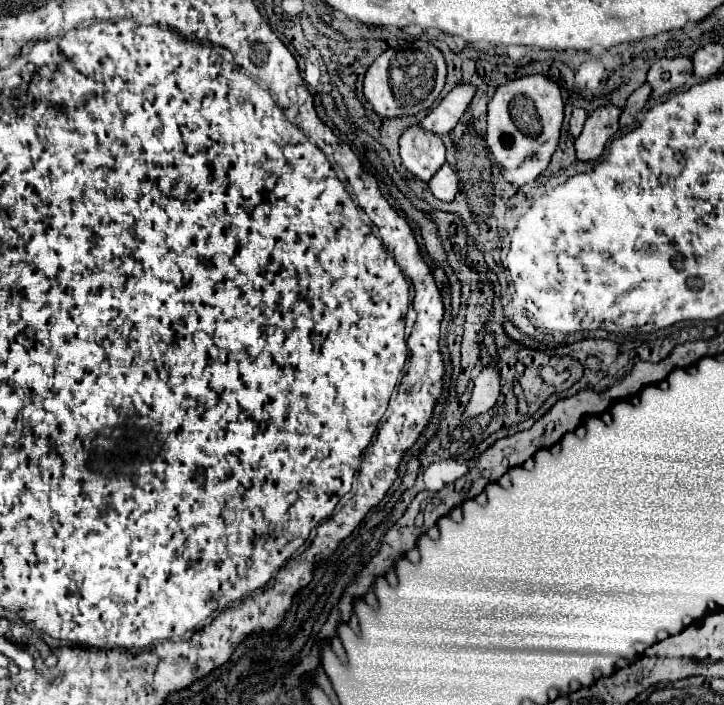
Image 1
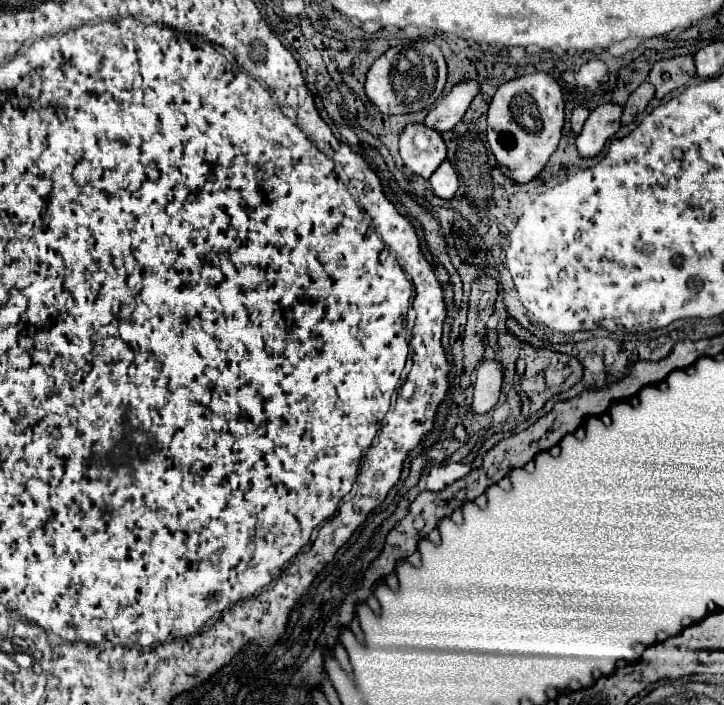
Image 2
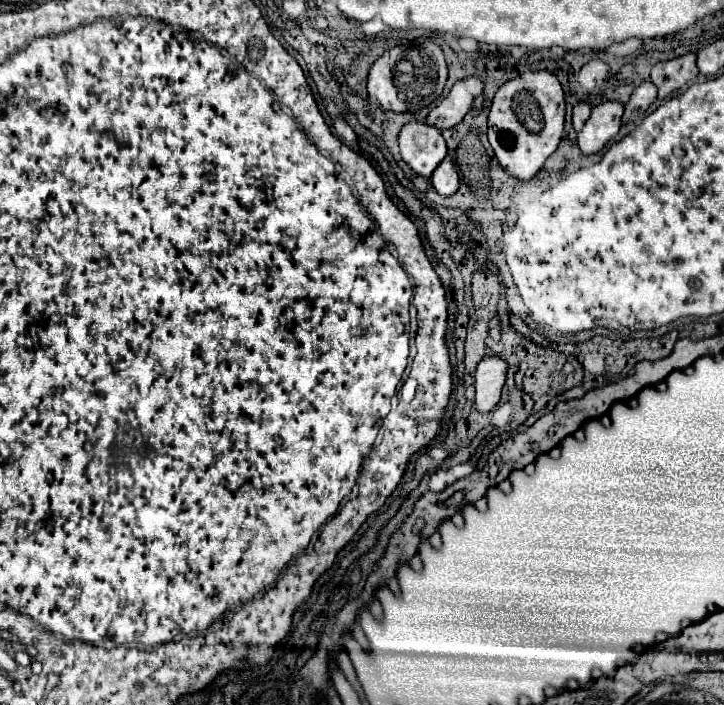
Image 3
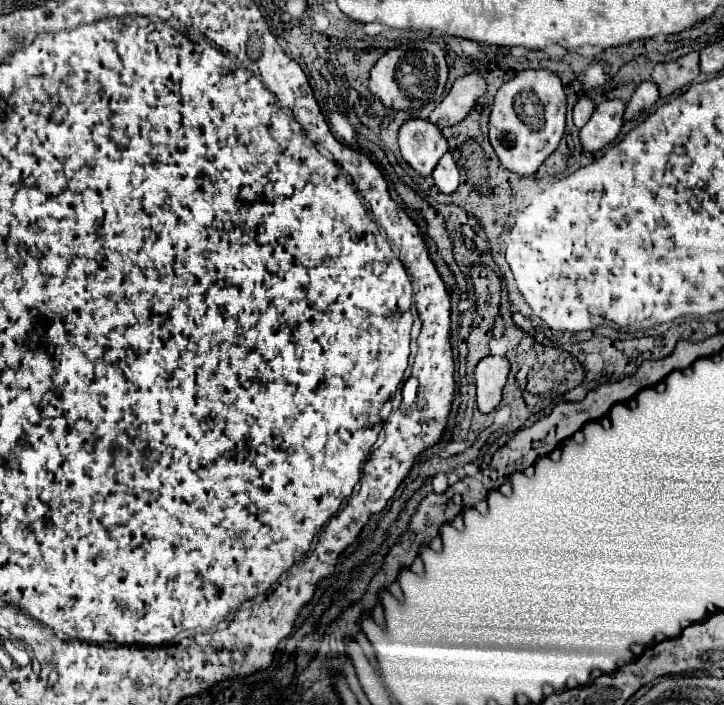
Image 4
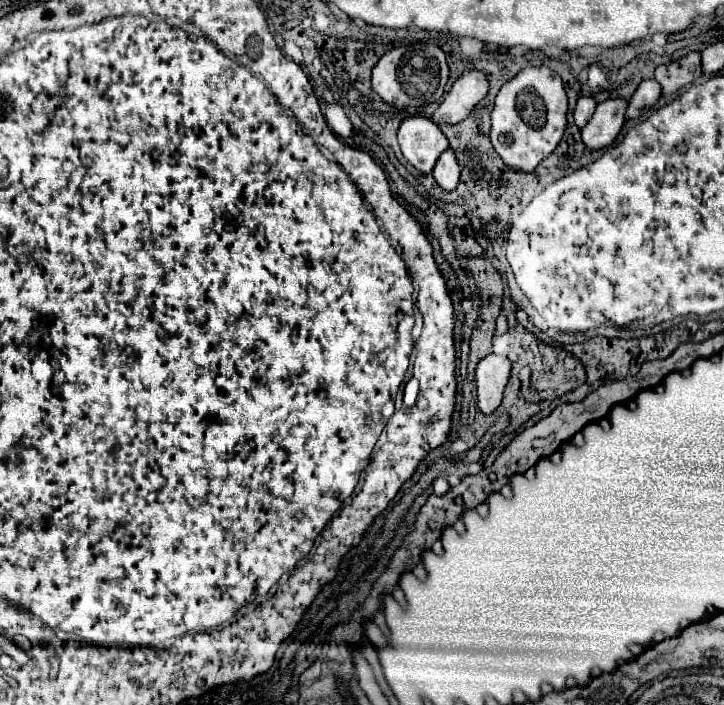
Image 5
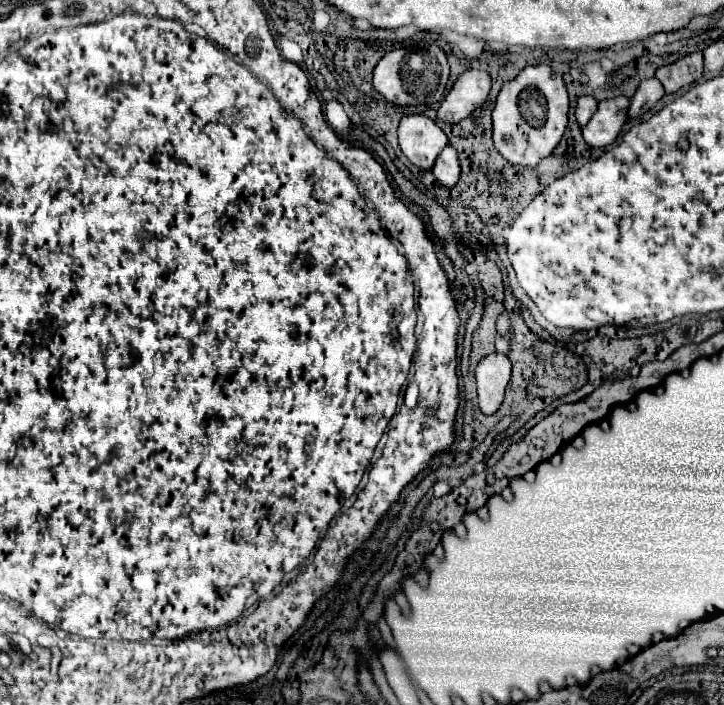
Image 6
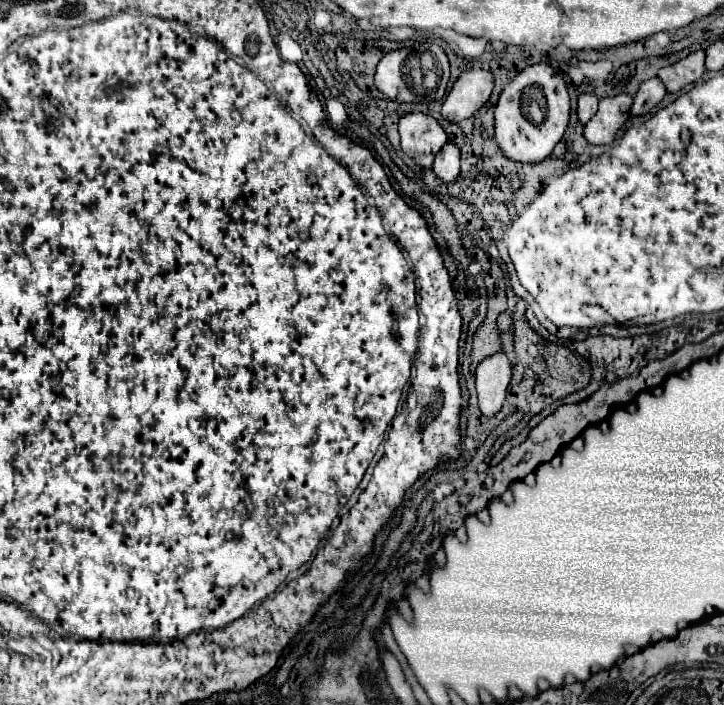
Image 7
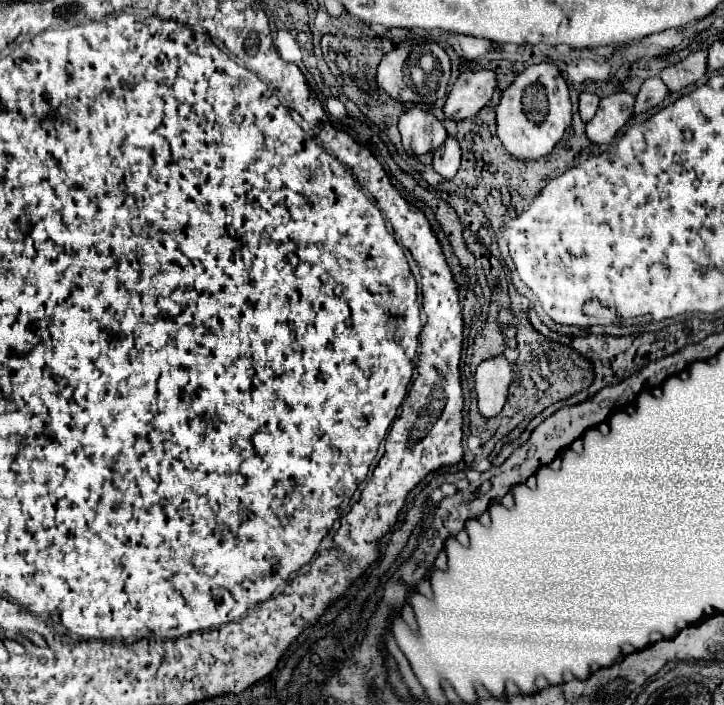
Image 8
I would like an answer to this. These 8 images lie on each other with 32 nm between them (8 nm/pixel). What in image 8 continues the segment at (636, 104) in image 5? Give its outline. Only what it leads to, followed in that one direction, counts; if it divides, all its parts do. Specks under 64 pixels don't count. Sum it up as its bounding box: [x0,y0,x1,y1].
[634,76,668,114]

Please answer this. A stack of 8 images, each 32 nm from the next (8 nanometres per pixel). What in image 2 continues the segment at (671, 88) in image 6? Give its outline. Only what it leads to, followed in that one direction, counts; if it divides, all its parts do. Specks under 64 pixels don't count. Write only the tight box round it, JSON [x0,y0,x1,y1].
[648,56,696,98]

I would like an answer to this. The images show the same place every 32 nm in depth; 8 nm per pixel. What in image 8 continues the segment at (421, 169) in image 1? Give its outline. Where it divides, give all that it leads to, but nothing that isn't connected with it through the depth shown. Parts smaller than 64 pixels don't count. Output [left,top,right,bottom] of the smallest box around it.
[398,108,448,166]

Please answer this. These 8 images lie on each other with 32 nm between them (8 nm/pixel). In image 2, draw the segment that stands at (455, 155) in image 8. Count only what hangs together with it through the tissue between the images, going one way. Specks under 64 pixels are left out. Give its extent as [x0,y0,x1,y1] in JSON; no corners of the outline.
[430,160,458,200]

